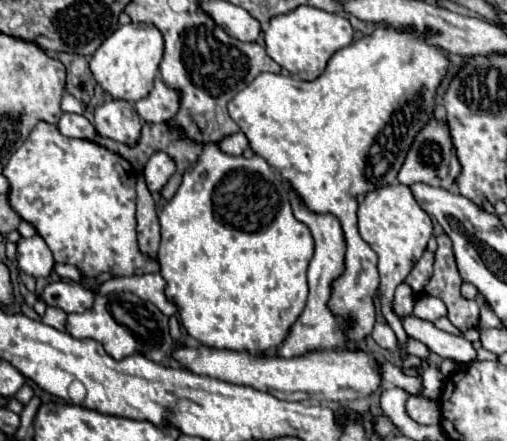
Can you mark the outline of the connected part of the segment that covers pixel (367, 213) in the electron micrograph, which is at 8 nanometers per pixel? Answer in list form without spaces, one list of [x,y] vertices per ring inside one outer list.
[[[392,184],[378,190],[372,190],[366,194],[364,202],[358,208],[358,228],[360,236],[370,248],[378,254],[378,270],[380,270],[380,304],[382,314],[390,328],[396,332],[398,340],[406,342],[406,332],[398,316],[394,316],[390,304],[392,296],[398,284],[404,282],[404,278],[410,274],[414,264],[420,260],[420,256],[426,250],[426,244],[432,236],[432,220],[430,216],[418,206],[412,192],[404,184]]]

